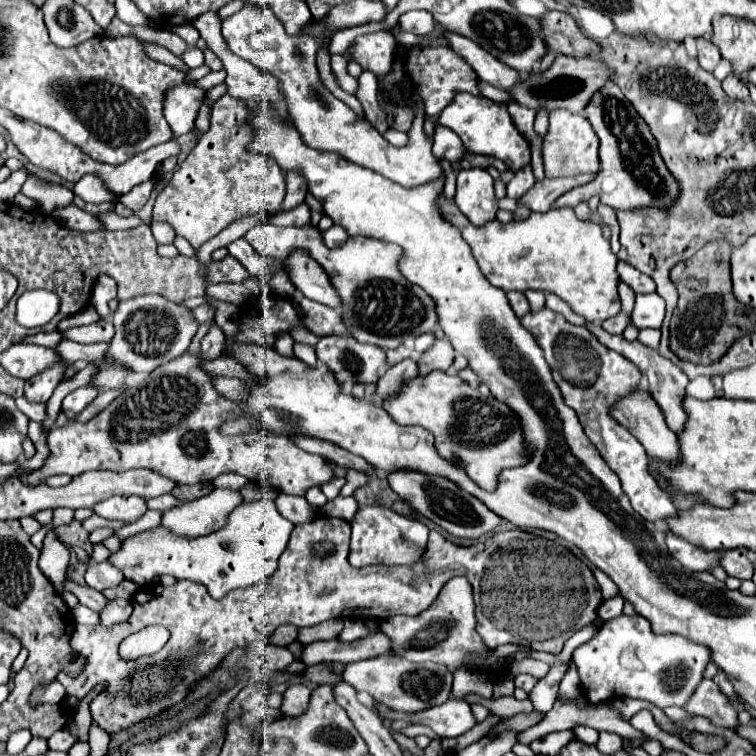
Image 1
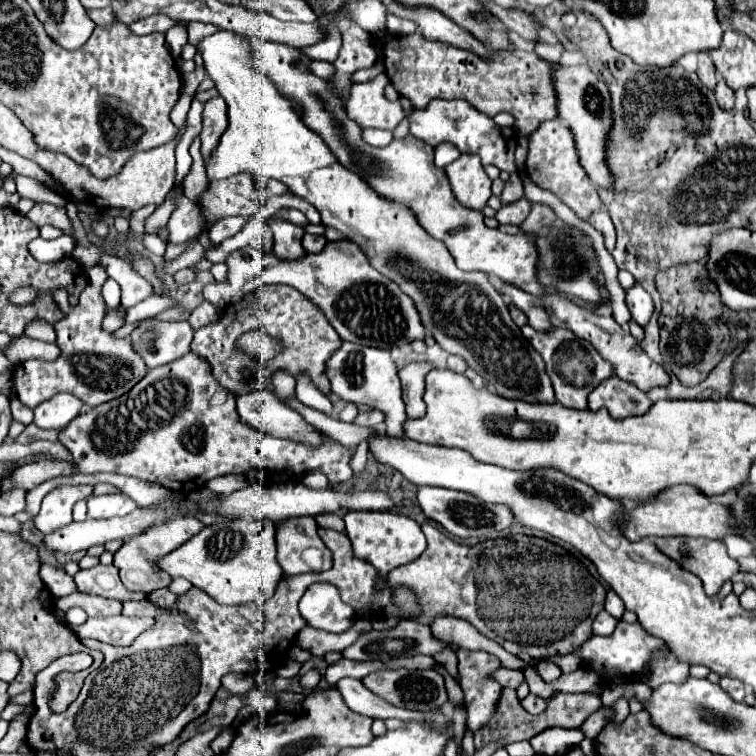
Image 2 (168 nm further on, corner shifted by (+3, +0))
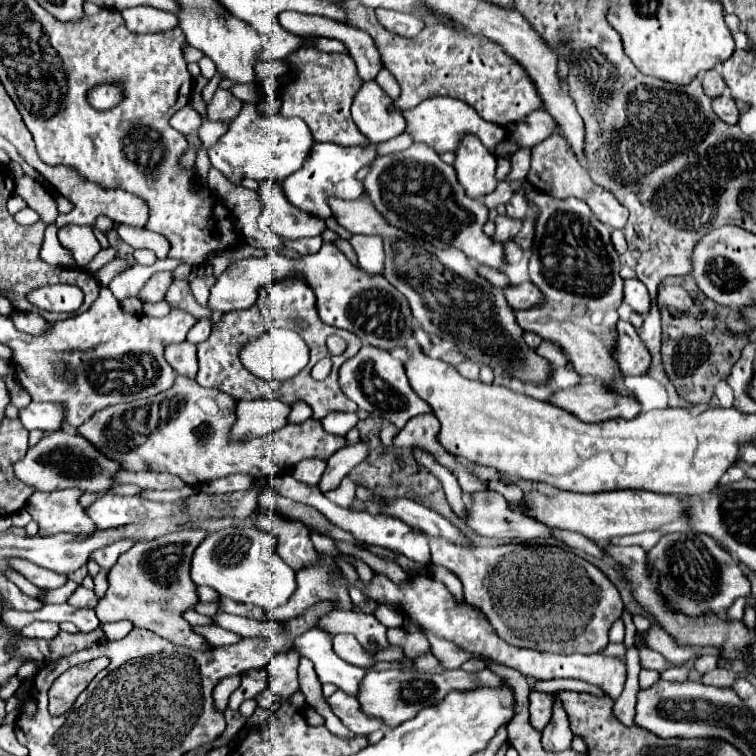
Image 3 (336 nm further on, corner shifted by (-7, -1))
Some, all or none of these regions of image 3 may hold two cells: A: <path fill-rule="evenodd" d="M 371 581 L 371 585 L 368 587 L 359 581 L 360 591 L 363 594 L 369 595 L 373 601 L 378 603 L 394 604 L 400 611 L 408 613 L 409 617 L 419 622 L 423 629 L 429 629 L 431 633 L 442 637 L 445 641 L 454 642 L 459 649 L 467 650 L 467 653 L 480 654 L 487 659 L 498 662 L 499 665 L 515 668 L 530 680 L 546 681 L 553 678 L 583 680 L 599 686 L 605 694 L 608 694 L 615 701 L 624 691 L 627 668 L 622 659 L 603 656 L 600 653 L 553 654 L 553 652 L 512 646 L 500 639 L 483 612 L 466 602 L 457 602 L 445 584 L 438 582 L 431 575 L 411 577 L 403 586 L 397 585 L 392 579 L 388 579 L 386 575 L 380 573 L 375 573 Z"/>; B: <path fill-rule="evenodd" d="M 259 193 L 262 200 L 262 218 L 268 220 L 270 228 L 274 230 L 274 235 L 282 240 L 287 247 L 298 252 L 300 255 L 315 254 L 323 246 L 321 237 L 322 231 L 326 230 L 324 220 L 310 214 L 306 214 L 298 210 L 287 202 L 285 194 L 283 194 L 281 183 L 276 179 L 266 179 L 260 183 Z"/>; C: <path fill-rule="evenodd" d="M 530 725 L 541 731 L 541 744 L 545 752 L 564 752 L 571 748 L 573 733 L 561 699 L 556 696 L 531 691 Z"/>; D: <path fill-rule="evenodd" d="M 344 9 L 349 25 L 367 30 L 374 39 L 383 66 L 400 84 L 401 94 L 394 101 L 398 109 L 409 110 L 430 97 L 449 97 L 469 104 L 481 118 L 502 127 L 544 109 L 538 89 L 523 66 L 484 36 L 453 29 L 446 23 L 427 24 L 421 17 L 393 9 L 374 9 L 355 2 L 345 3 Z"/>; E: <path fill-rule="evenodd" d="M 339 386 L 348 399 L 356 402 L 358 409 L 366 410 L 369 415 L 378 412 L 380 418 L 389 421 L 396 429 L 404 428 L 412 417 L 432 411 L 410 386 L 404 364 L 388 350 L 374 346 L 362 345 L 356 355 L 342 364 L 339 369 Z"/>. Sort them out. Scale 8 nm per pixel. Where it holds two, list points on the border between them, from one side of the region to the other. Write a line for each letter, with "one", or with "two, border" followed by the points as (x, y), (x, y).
A: one
B: two, border (320, 235), (314, 234), (284, 242)
C: two, border (554, 696), (552, 698), (552, 715), (541, 731)
D: two, border (375, 9), (374, 12), (377, 19), (388, 30), (405, 37), (416, 35), (427, 24)
E: one

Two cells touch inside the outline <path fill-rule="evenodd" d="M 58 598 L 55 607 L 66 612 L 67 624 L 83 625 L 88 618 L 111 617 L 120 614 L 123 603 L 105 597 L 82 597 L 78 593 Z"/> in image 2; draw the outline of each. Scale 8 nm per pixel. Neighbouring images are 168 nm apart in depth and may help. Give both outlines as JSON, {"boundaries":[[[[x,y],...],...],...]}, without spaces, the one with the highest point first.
{"boundaries":[[[[78,593],[67,595],[68,597],[58,598],[55,607],[62,611],[67,611],[70,607],[81,607],[88,614],[89,618],[111,617],[120,614],[123,603],[105,597],[82,597]]],[[[70,607],[65,612],[67,624],[83,625],[86,619],[89,618],[88,614],[84,612],[84,609],[81,609],[81,607]]]]}

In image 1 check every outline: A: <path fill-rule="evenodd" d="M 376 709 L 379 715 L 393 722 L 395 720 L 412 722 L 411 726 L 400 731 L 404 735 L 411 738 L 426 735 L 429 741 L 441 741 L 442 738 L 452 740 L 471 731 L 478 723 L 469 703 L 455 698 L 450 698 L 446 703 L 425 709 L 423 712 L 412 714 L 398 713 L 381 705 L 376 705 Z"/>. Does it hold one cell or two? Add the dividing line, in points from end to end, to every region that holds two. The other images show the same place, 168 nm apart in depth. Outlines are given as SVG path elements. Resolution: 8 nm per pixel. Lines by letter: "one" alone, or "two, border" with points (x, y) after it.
A: two, border (412, 724), (426, 724), (441, 738)

